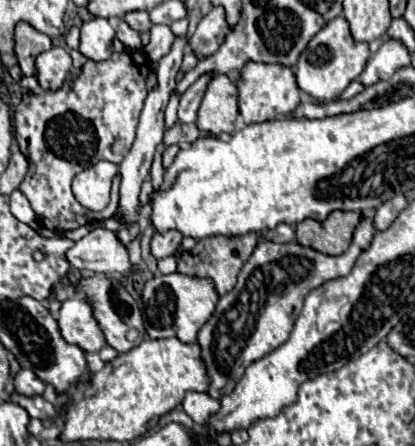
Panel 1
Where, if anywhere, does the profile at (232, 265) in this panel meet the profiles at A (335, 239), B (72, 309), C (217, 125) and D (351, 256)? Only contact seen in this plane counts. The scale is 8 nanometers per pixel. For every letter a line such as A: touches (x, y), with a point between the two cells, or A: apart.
A: apart
B: apart
C: apart
D: touches (241, 268)

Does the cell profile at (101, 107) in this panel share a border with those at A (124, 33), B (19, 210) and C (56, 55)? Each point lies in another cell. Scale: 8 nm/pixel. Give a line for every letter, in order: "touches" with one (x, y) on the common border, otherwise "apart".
A: touches (133, 50)
B: touches (30, 206)
C: touches (56, 89)

